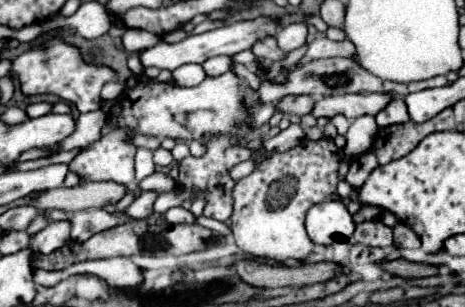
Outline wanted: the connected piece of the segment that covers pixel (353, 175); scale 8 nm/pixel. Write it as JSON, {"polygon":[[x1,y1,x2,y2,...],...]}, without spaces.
{"polygon":[[366,152,355,156,351,161,345,180,353,188,359,188,365,182,365,178,368,178,370,172,379,166,374,152]]}

